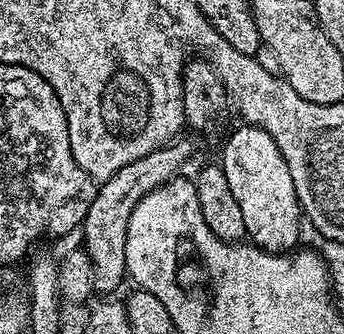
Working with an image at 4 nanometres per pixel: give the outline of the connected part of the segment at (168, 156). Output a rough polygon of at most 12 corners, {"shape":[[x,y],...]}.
{"shape":[[184,136],[125,164],[96,189],[83,245],[96,291],[128,277],[133,208],[171,181],[195,146]]}

